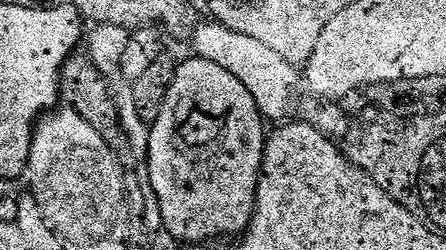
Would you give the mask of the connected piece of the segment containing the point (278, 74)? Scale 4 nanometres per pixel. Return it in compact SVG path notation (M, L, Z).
M216 23L209 25L198 24L192 30L193 50L196 56L207 59L213 63L219 63L231 75L235 75L251 91L255 99L257 108L261 110L262 118L285 117L289 113L289 108L293 105L293 88L299 85L299 73L295 70L294 62L283 59L279 51L271 51L267 43L259 43L259 39L251 39L251 35L239 35L227 27Z

